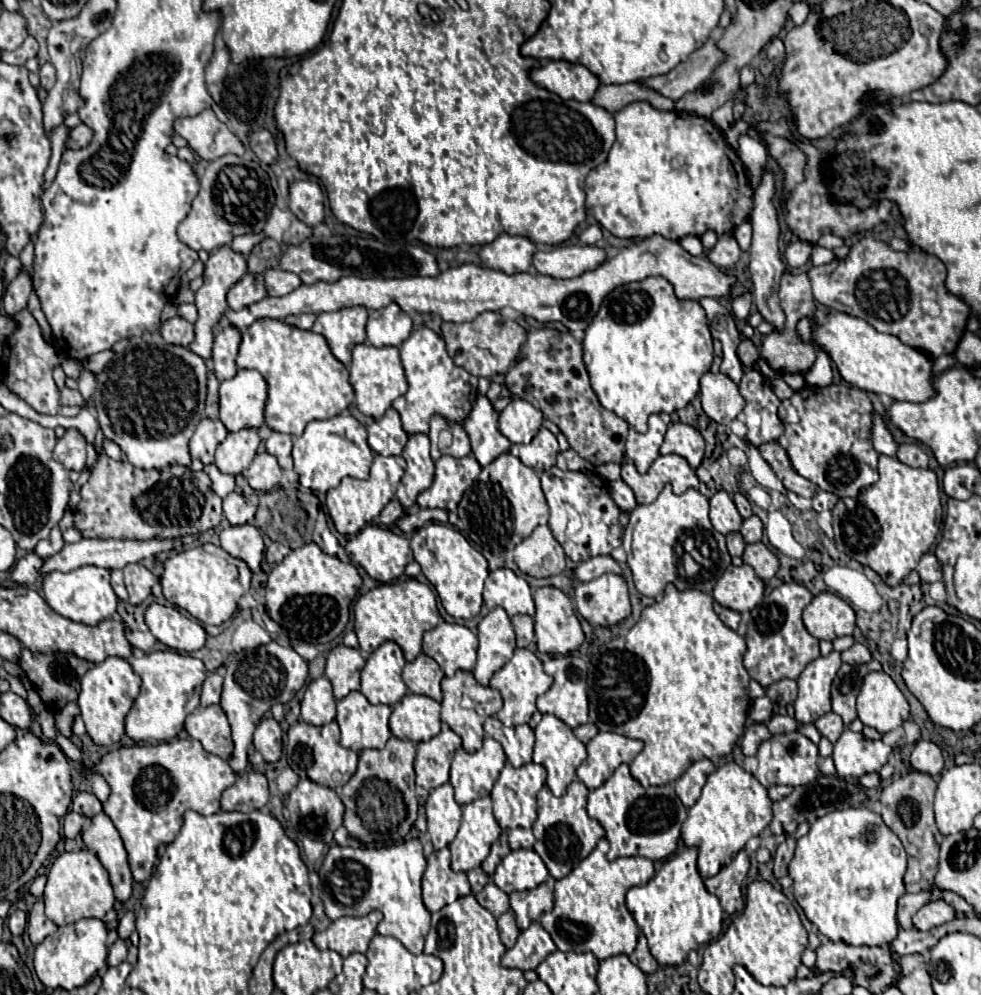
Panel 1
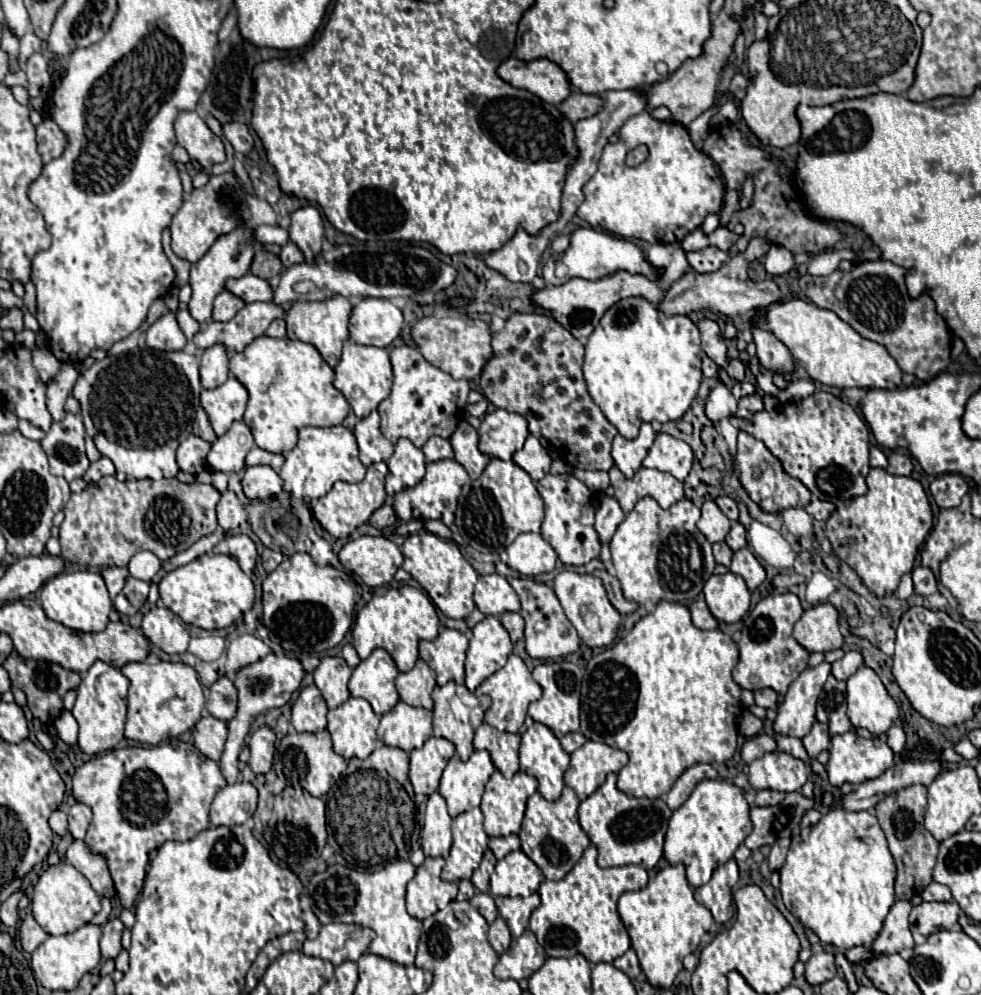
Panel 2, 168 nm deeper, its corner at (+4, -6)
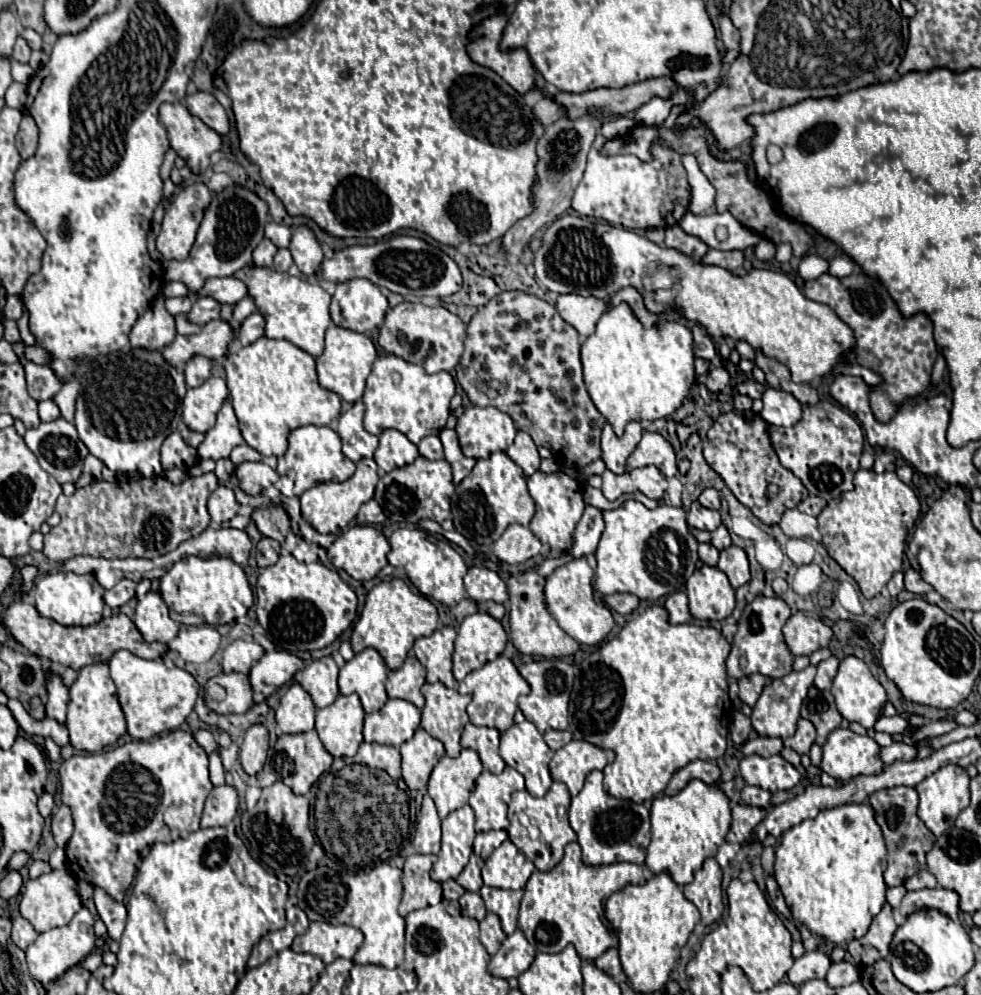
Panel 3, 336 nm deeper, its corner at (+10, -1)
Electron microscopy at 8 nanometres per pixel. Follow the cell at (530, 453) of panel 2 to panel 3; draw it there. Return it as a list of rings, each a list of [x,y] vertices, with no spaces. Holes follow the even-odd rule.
[[[519,432],[517,438],[515,438],[515,442],[505,452],[507,452],[507,456],[517,466],[521,466],[521,470],[523,470],[525,476],[531,476],[533,472],[539,470],[541,458],[539,458],[539,452],[537,452],[535,442],[531,440],[531,436],[527,432]]]

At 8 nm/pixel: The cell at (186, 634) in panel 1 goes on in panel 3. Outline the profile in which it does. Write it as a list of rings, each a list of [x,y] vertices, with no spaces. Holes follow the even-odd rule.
[[[147,592],[143,600],[139,600],[135,618],[133,618],[137,630],[145,638],[145,642],[171,642],[177,632],[179,624],[169,618],[167,604],[163,602],[159,592]]]

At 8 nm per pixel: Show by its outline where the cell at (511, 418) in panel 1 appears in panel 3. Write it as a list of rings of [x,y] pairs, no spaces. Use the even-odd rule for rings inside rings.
[[[471,406],[457,418],[457,438],[467,458],[489,458],[497,450],[507,450],[517,434],[509,414],[487,406]]]

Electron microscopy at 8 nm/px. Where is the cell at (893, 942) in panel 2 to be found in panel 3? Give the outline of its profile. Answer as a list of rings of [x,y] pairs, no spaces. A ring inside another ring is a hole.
[[[885,904],[877,914],[877,918],[873,918],[867,934],[847,944],[847,950],[853,956],[855,964],[865,966],[869,962],[885,958],[889,954],[889,944],[895,930],[897,924],[893,920],[893,910],[889,904]]]

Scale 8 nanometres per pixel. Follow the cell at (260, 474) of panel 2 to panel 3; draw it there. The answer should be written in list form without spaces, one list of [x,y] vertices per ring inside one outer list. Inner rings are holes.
[[[243,462],[235,468],[235,476],[239,480],[239,488],[251,496],[257,496],[279,480],[277,472],[265,462]]]

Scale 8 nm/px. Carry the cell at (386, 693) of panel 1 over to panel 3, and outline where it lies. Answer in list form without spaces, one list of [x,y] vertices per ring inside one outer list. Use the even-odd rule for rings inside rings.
[[[365,648],[355,654],[355,658],[347,660],[339,670],[339,692],[341,694],[357,694],[363,710],[367,714],[381,710],[387,702],[385,692],[387,666],[381,654],[373,648]]]

